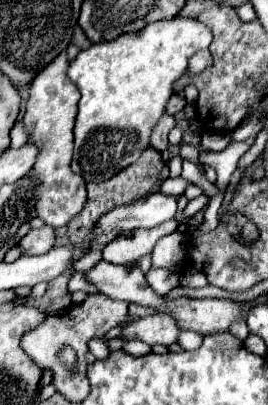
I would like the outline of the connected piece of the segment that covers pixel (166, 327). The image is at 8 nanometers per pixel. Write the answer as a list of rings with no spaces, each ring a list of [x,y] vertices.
[[[153,314],[121,326],[121,340],[141,340],[147,344],[173,344],[177,342],[177,322],[167,314]]]

